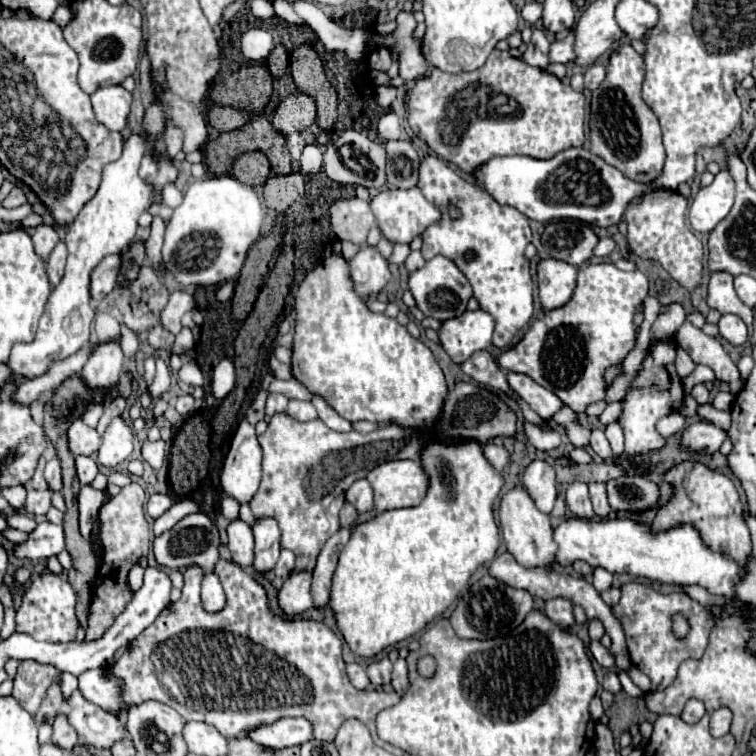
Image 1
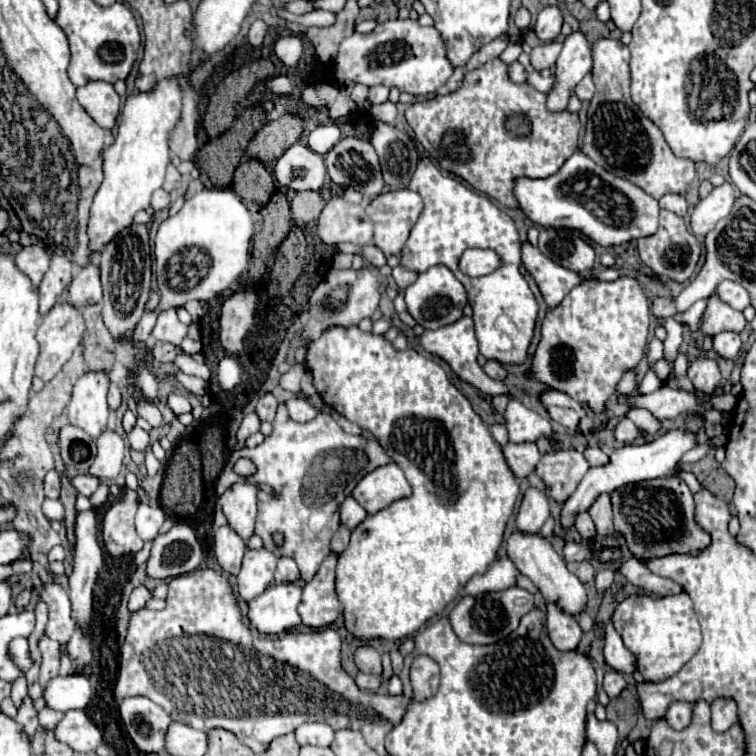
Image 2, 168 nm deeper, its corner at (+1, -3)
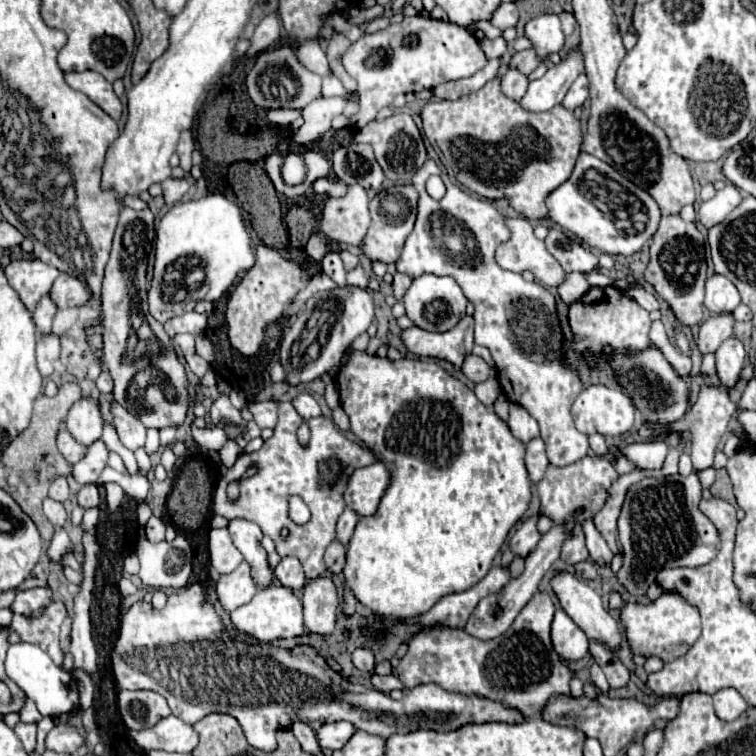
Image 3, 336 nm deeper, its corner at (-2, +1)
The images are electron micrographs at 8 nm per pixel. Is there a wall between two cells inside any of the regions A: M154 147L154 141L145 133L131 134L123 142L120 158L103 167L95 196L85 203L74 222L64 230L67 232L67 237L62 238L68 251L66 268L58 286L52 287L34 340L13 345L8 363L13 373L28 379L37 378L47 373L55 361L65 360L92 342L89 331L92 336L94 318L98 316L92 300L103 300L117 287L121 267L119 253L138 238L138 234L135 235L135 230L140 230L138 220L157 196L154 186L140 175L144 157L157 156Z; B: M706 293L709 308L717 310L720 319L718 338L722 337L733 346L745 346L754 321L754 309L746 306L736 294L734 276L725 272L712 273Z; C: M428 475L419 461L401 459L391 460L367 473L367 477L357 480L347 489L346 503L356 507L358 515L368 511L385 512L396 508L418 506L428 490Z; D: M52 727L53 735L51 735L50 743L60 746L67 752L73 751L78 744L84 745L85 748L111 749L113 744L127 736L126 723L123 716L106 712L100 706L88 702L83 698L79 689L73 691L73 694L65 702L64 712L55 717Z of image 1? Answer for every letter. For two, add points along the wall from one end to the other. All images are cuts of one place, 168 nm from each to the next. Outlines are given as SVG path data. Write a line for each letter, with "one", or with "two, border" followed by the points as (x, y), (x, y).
A: two, border (118, 254), (114, 252), (105, 255), (92, 268), (88, 283), (91, 300)
B: two, border (720, 315), (734, 313), (749, 328)
C: two, border (366, 478), (372, 489), (374, 510)
D: two, border (64, 711), (66, 719), (74, 729), (79, 743)

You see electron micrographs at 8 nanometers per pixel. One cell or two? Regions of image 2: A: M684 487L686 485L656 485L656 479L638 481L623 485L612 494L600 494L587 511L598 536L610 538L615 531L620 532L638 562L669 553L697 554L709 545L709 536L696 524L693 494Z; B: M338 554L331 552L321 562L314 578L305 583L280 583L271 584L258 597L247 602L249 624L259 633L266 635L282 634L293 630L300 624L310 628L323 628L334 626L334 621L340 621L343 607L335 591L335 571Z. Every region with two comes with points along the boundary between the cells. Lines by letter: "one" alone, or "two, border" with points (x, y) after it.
A: two, border (610, 494), (612, 523), (615, 530)
B: two, border (302, 583), (300, 602), (297, 606), (297, 612), (302, 623)

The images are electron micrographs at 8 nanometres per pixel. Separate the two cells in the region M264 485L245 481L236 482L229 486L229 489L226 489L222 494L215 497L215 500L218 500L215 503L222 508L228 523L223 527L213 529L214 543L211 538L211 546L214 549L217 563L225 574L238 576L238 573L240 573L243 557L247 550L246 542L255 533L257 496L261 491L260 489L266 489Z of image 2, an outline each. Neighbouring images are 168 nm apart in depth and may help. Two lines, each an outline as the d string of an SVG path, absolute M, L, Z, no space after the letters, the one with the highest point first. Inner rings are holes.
M236 482L233 485L229 486L229 489L226 489L222 494L215 497L216 505L222 508L224 516L228 521L227 525L232 527L239 533L240 537L243 538L243 541L247 542L249 537L255 533L255 520L257 517L257 496L261 491L260 489L266 489L265 484L258 484L252 482Z
M227 524L213 529L212 532L214 532L214 543L211 538L211 546L219 567L225 574L238 576L247 550L246 542Z

